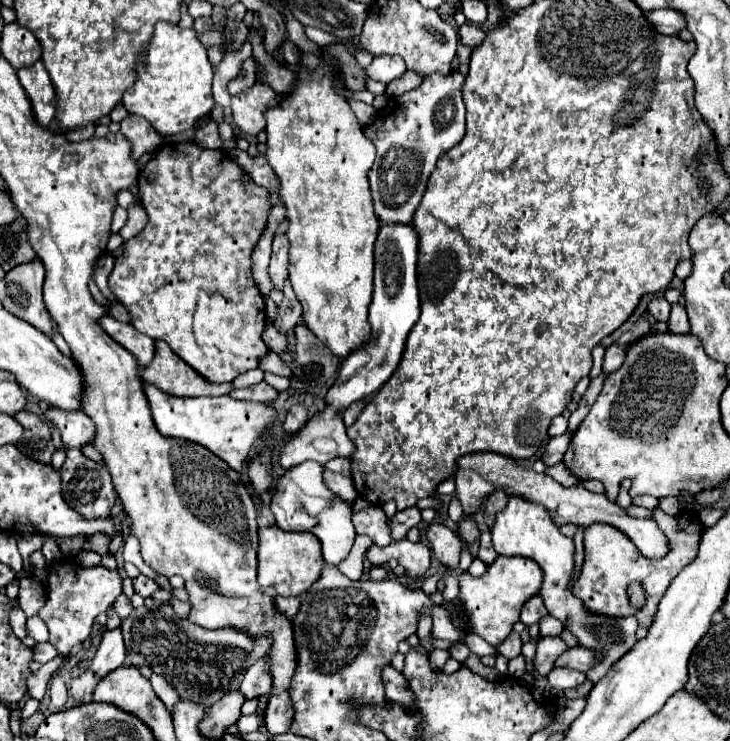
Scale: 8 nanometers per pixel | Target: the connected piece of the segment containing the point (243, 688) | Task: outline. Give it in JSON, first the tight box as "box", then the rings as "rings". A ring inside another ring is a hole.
{"box":[238,658,272,700],"rings":[[[262,658],[258,660],[256,664],[252,664],[240,686],[238,686],[238,692],[246,698],[246,700],[252,700],[252,698],[262,698],[262,696],[268,696],[270,694],[270,688],[272,688],[272,680],[266,672],[266,666],[268,666],[268,658]]]}

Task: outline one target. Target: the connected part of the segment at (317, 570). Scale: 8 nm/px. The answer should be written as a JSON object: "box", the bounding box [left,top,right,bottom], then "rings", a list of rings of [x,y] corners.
{"box":[258,526,324,596],"rings":[[[274,526],[260,528],[258,548],[258,584],[272,586],[280,596],[300,596],[312,588],[320,578],[324,558],[320,552],[320,540],[308,532],[280,532]]]}

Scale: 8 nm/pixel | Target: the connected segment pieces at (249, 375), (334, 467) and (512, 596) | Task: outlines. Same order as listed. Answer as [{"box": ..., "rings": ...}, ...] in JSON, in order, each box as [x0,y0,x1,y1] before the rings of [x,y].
[{"box":[232,368,264,388],"rings":[[[254,368],[254,370],[248,370],[248,372],[240,374],[240,376],[232,382],[232,386],[234,386],[234,388],[246,388],[246,386],[252,386],[252,384],[262,382],[262,378],[264,378],[264,372],[262,372],[260,368]]]},{"box":[326,458,350,476],"rings":[[[334,458],[332,462],[326,464],[326,468],[332,472],[340,472],[344,476],[350,476],[350,460],[348,458]]]},{"box":[444,556,540,646],"rings":[[[498,556],[482,576],[470,576],[462,572],[458,576],[460,592],[456,600],[444,602],[450,618],[460,608],[464,610],[466,630],[484,638],[490,646],[500,646],[504,638],[512,632],[512,626],[520,620],[520,608],[540,590],[540,568],[530,560],[508,560],[508,556]]]}]

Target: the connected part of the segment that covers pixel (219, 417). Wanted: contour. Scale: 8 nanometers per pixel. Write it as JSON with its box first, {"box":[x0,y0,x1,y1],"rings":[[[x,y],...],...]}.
{"box":[144,384,276,470],"rings":[[[144,384],[144,394],[152,408],[152,418],[162,436],[184,438],[208,448],[234,470],[242,470],[252,446],[258,442],[268,424],[276,420],[276,412],[260,402],[240,402],[230,396],[220,398],[178,398]]]}

